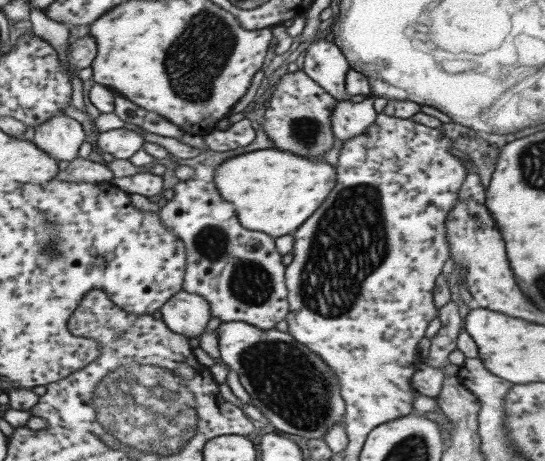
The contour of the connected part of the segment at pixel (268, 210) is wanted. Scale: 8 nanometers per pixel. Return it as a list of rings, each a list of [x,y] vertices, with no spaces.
[[[276,148],[238,154],[228,162],[224,160],[212,174],[220,197],[234,204],[240,225],[272,238],[296,230],[328,196],[334,178],[335,167],[321,158],[310,159]]]

